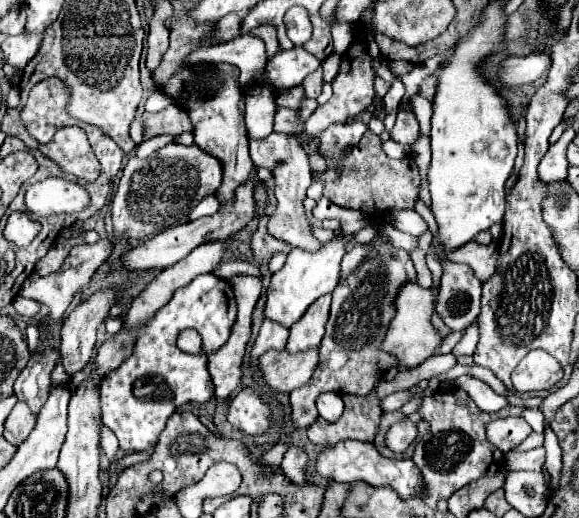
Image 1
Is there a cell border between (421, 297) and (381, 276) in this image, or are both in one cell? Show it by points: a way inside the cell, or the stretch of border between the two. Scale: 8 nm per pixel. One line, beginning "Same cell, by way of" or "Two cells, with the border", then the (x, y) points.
Two cells, with the border (384, 339), (389, 322), (396, 314), (394, 303), (396, 302), (397, 292), (401, 289), (401, 286), (405, 285), (405, 282), (415, 280)

